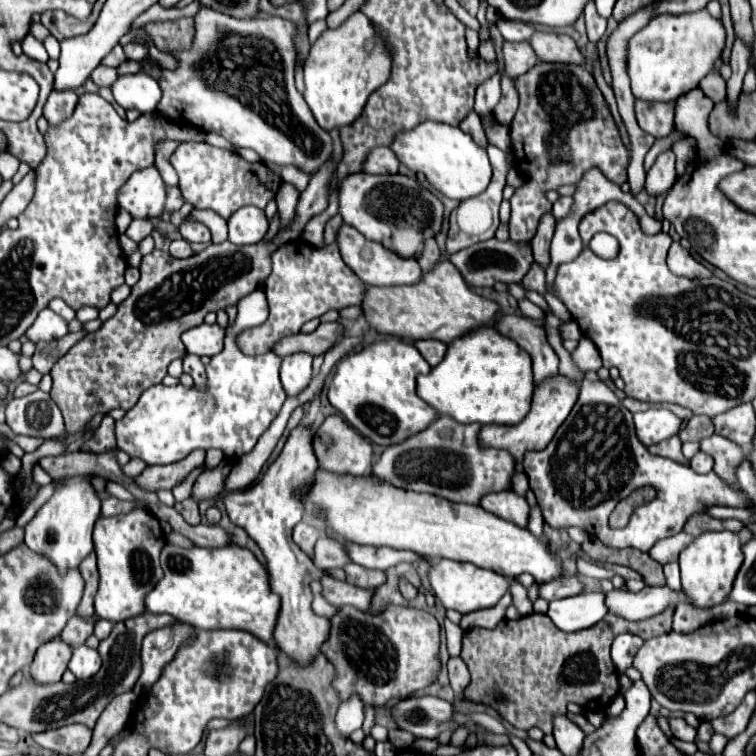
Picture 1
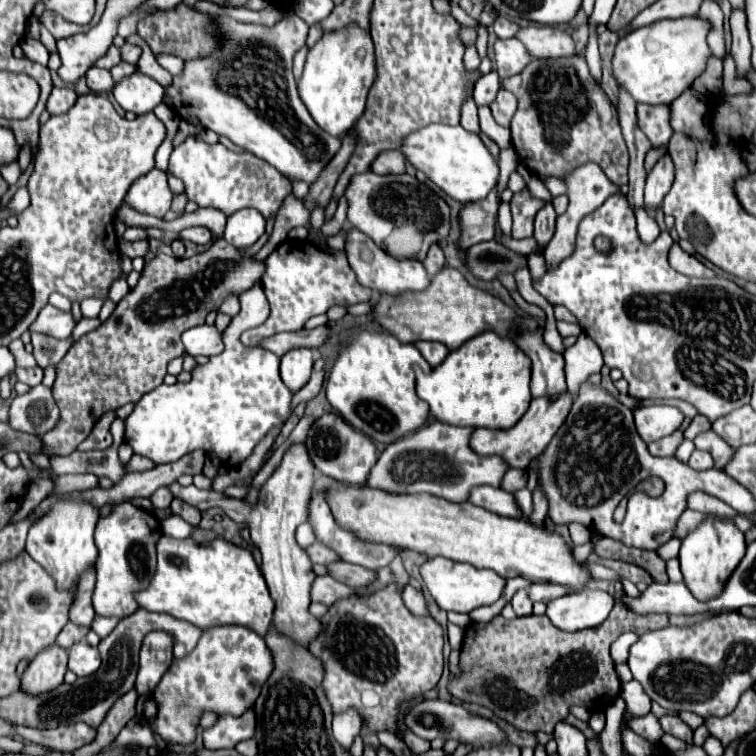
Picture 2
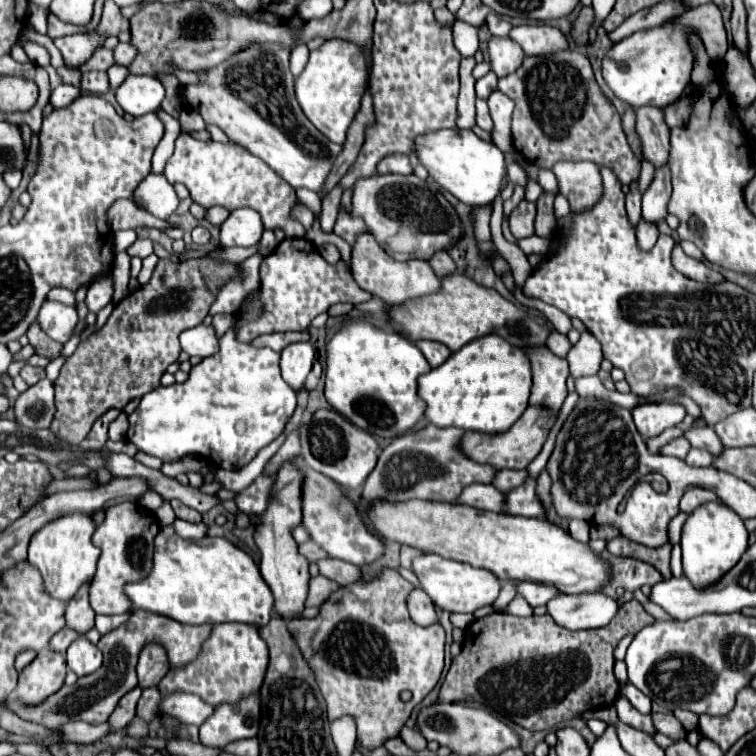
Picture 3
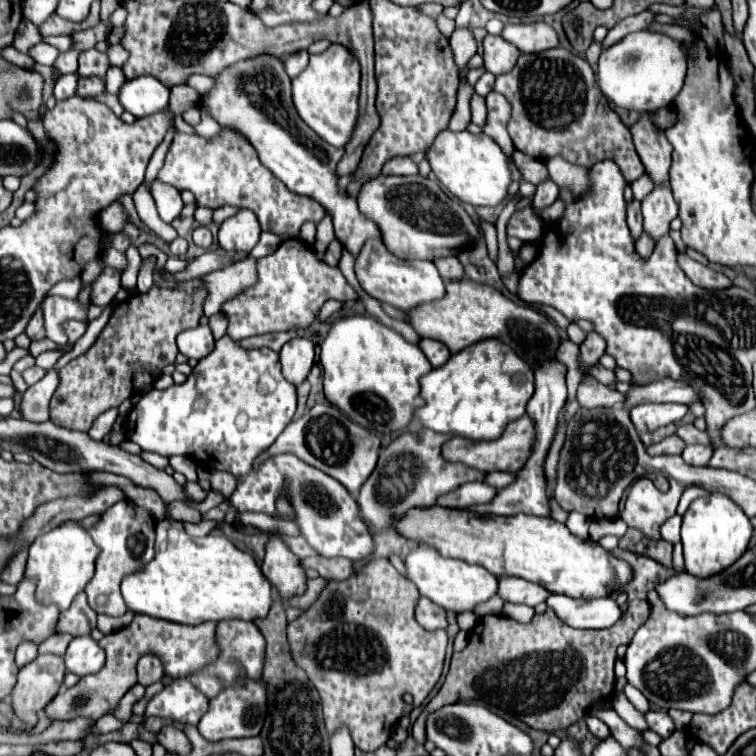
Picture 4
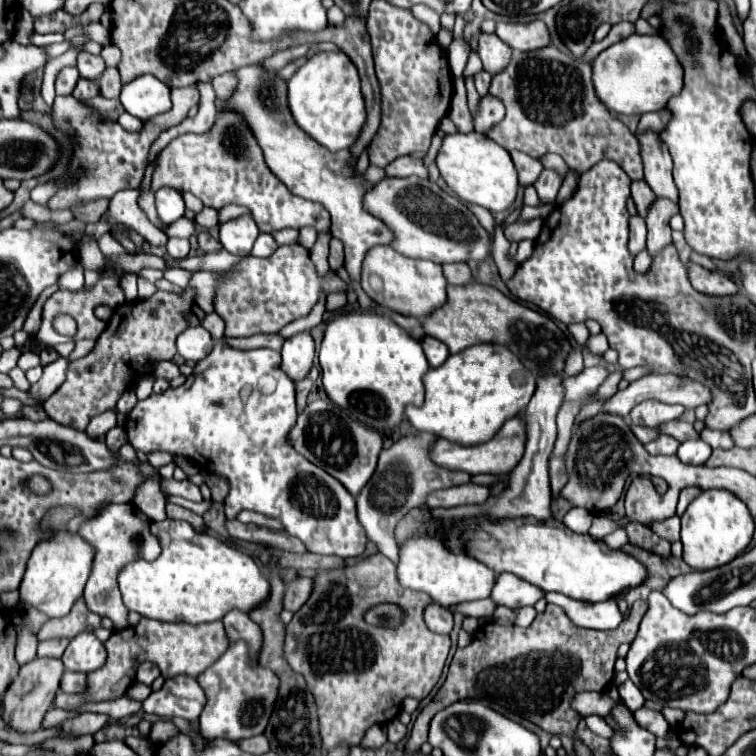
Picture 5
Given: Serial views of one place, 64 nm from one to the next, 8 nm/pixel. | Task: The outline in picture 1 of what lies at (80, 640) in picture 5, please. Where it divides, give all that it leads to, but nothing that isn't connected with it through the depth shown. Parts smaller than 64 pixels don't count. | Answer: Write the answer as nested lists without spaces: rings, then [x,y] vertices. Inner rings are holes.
[[[86,644],[76,646],[74,652],[72,652],[68,670],[72,670],[74,676],[76,676],[76,678],[82,678],[82,680],[94,676],[94,674],[100,670],[100,656],[98,656],[98,650],[88,648]]]

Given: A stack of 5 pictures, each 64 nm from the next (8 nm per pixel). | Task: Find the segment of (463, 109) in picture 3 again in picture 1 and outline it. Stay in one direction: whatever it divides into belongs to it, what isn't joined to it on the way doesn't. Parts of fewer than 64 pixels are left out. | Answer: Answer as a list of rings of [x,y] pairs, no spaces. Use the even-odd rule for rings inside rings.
[[[466,30],[466,44],[468,44],[468,56],[472,60],[476,60],[478,58],[478,46],[480,46],[476,30]],[[470,110],[468,112],[468,116],[460,122],[460,128],[464,130],[464,132],[468,132],[480,146],[486,146],[486,134],[484,134],[484,130],[482,130],[482,124],[480,124],[480,116],[474,112],[474,110]]]

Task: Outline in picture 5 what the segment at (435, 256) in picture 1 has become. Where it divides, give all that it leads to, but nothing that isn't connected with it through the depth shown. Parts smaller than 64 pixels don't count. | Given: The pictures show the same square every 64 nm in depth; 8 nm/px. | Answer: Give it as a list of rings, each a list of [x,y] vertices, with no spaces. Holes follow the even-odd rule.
[[[444,264],[444,276],[450,284],[468,284],[472,282],[472,270],[468,264]]]

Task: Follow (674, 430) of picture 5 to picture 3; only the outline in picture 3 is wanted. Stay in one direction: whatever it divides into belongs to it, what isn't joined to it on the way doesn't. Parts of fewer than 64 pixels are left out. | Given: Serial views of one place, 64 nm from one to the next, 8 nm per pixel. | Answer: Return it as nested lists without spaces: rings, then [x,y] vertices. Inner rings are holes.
[[[690,428],[684,432],[684,438],[696,446],[696,448],[706,448],[710,450],[714,456],[722,452],[722,444],[720,444],[720,438],[716,436],[716,432],[712,428]]]

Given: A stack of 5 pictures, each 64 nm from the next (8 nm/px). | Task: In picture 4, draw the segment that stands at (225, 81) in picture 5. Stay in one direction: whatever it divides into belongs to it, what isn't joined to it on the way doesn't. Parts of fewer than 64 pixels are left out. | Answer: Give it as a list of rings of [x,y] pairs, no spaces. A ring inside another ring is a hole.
[[[193,74],[190,78],[188,78],[186,84],[198,90],[198,92],[203,93],[212,88],[214,80],[213,78],[205,75]]]

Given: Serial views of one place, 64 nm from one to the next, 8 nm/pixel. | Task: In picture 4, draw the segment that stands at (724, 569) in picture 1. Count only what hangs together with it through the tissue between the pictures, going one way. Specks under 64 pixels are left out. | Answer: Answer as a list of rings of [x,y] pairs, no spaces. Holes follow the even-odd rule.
[[[712,492],[704,498],[694,500],[682,518],[682,546],[686,570],[696,576],[712,576],[728,568],[748,548],[752,530],[754,528],[750,524],[750,518],[744,516],[744,510],[740,510],[740,506],[732,498],[720,492]]]

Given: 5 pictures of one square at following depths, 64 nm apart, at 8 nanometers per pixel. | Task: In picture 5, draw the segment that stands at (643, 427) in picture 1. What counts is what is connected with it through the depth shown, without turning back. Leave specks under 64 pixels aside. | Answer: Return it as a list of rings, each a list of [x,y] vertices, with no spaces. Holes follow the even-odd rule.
[[[648,400],[648,402],[636,404],[636,408],[630,412],[630,420],[634,424],[642,424],[642,426],[654,428],[654,426],[658,426],[662,422],[676,420],[682,412],[684,412],[684,406],[674,406],[674,404]]]

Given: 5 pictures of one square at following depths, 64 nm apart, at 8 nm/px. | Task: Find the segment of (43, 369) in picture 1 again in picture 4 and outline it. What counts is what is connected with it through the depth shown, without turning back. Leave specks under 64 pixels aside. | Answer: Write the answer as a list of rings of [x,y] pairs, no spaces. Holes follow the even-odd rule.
[[[38,308],[38,310],[34,312],[34,316],[30,318],[30,322],[28,322],[28,326],[26,326],[26,334],[28,334],[32,340],[44,338],[44,330],[42,330],[42,310],[40,310],[40,308]]]

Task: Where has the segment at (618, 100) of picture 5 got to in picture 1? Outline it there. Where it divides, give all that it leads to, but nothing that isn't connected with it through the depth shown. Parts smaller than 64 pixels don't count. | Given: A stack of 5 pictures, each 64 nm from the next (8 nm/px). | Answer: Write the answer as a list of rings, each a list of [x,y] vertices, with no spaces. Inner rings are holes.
[[[706,10],[680,16],[656,16],[628,42],[626,68],[632,94],[646,102],[672,102],[680,94],[698,86],[698,82],[714,68],[722,50],[724,26]]]

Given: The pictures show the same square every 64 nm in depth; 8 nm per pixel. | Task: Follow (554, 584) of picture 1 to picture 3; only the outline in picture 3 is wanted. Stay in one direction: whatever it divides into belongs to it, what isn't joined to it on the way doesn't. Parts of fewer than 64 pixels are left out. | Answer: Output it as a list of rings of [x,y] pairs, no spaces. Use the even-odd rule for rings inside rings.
[[[518,582],[516,584],[516,594],[520,594],[532,608],[534,606],[542,606],[546,604],[550,598],[554,598],[558,594],[558,590],[554,586],[546,586],[546,584],[536,584],[536,582]]]

